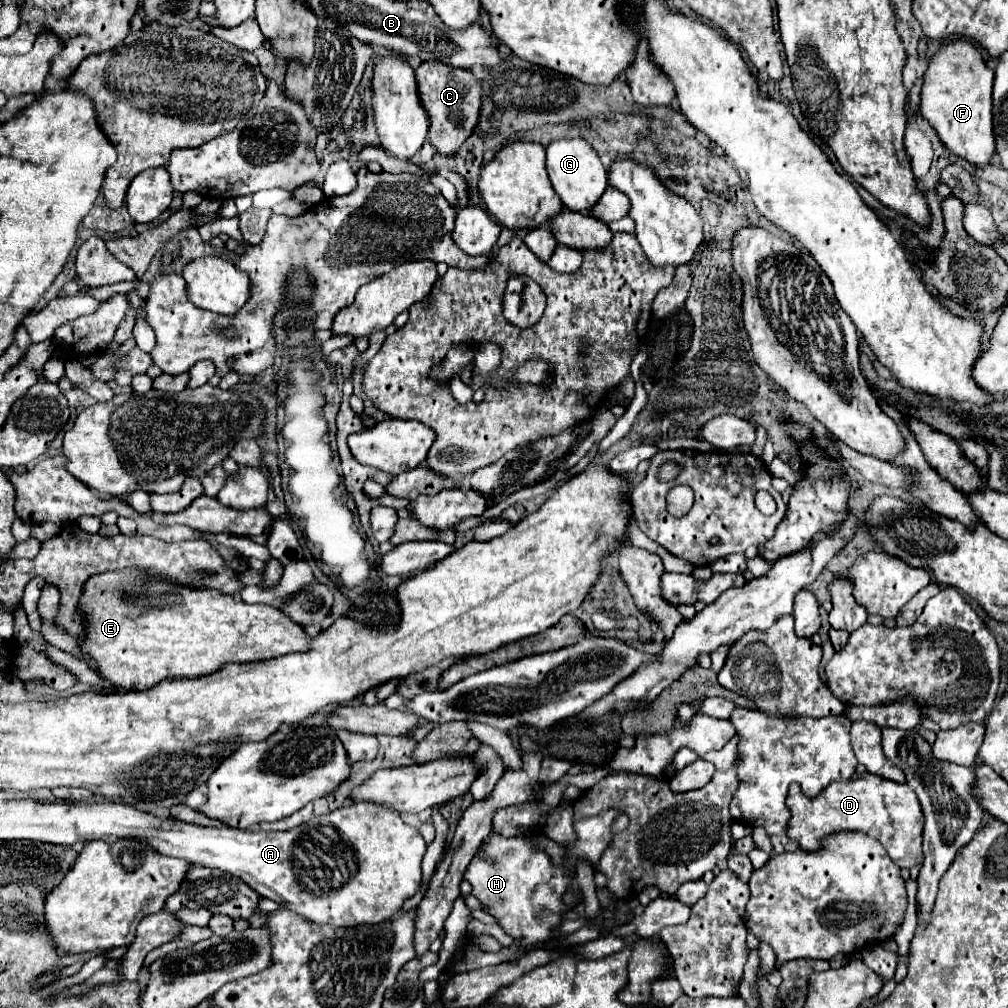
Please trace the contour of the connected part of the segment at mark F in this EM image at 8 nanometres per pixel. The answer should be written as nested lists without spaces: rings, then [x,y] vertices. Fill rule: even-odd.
[[[955,40],[955,42],[943,44],[939,48],[939,52],[929,62],[929,68],[925,72],[923,90],[921,90],[919,112],[923,114],[923,118],[935,128],[937,136],[941,138],[941,142],[951,152],[955,152],[959,158],[963,158],[963,160],[967,160],[969,164],[975,164],[975,166],[991,164],[993,158],[995,158],[991,90],[993,90],[993,70],[983,62],[979,50],[975,46],[971,46],[969,42],[965,42],[965,40]]]

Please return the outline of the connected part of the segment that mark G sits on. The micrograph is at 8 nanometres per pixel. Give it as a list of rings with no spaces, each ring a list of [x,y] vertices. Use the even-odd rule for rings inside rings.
[[[581,138],[573,140],[555,140],[547,146],[547,172],[549,180],[561,198],[563,206],[573,212],[587,212],[599,198],[603,196],[607,188],[607,172],[597,156],[597,152],[591,148],[589,142]]]

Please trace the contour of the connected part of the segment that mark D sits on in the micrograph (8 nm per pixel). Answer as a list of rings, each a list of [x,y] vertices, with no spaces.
[[[855,774],[847,782],[831,782],[819,798],[807,798],[797,784],[791,784],[789,788],[789,798],[787,806],[791,810],[791,820],[787,828],[787,836],[791,840],[797,840],[803,850],[819,850],[823,840],[831,834],[837,832],[863,832],[869,836],[875,836],[883,848],[887,850],[889,858],[899,866],[899,868],[913,868],[915,864],[923,862],[923,810],[919,806],[919,800],[915,798],[915,792],[907,784],[895,784],[887,778],[879,778],[875,774]]]

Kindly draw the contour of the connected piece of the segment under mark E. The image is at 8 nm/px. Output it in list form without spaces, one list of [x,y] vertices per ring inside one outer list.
[[[135,570],[89,578],[81,596],[81,610],[87,618],[85,638],[79,642],[83,652],[97,660],[99,674],[123,690],[149,690],[155,682],[163,682],[163,678],[203,678],[203,674],[215,674],[215,670],[227,662],[261,662],[309,650],[309,636],[305,628],[287,618],[279,608],[245,604],[241,598],[219,590],[169,586],[163,580],[159,582],[155,576],[151,576],[151,582],[145,582],[145,574]]]

